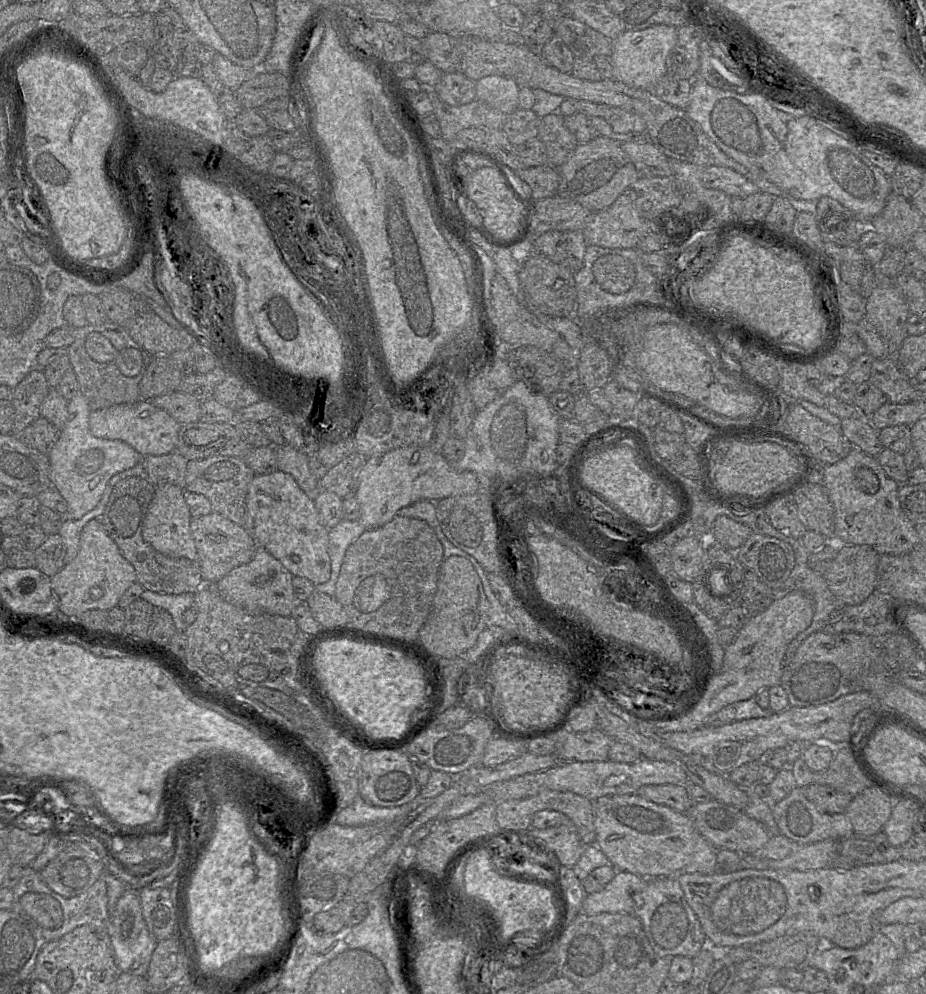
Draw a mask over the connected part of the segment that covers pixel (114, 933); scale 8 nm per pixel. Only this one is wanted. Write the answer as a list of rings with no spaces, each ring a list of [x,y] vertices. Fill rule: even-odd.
[[[126,889],[119,898],[116,908],[109,919],[108,934],[119,971],[138,976],[146,976],[153,951],[158,941],[149,931],[143,918],[138,891]]]

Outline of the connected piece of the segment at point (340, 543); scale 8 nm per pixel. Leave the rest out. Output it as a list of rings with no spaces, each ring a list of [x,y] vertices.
[[[347,519],[341,520],[329,529],[328,553],[331,560],[331,576],[326,583],[315,585],[316,591],[335,596],[336,583],[346,551],[351,543],[366,530],[359,520]]]

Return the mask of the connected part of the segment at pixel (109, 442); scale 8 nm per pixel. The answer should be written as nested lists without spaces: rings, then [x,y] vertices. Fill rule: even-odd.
[[[83,394],[68,401],[68,418],[61,434],[48,454],[52,486],[67,502],[65,518],[80,519],[99,503],[113,475],[141,462],[141,455],[129,444],[118,439],[94,436],[89,428],[91,409]]]

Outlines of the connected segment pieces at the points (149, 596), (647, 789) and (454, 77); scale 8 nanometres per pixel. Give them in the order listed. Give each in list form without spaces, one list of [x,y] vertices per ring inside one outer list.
[[[144,590],[141,598],[152,604],[155,608],[166,610],[172,617],[176,631],[185,632],[187,625],[183,621],[183,613],[194,605],[195,593],[182,593],[169,595]]]
[[[644,785],[638,789],[637,794],[681,813],[687,813],[694,804],[688,796],[686,786],[681,785]]]
[[[462,72],[443,73],[433,88],[440,99],[451,106],[462,106],[476,99],[476,83]]]

